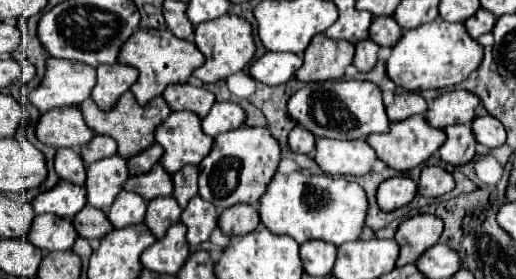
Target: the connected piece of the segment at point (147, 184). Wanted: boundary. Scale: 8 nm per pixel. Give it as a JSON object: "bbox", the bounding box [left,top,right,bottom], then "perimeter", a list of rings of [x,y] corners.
{"bbox":[123,163,173,201],"perimeter":[[[157,163],[157,167],[151,167],[151,171],[143,175],[133,175],[123,183],[125,191],[133,191],[141,195],[145,201],[151,201],[155,197],[165,197],[173,193],[173,181],[171,175]]]}

